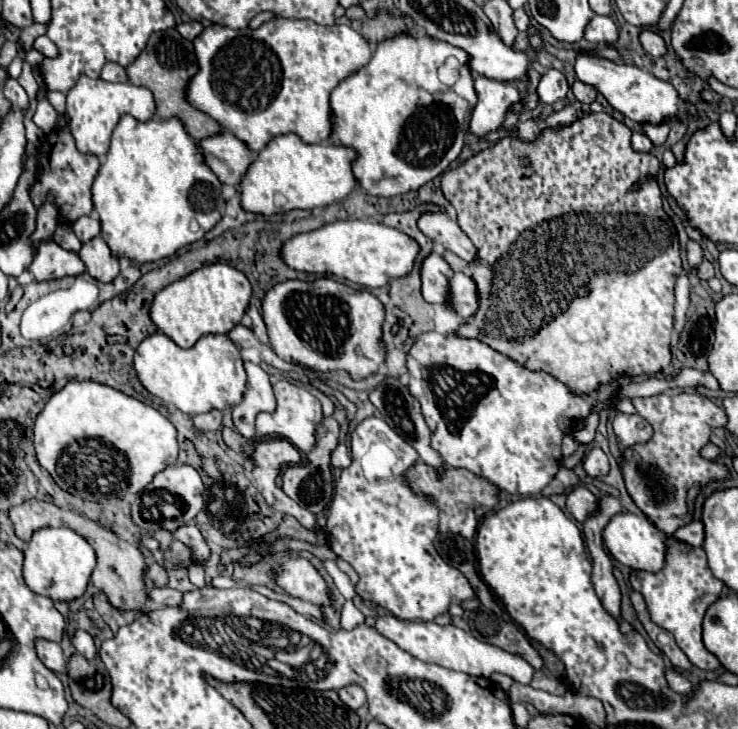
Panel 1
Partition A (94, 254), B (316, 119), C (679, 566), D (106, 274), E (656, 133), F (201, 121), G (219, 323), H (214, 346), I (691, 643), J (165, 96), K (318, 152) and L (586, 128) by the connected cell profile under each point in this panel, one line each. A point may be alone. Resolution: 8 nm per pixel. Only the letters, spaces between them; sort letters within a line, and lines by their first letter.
A D
B
C I
E
F J
G
H
K
L

